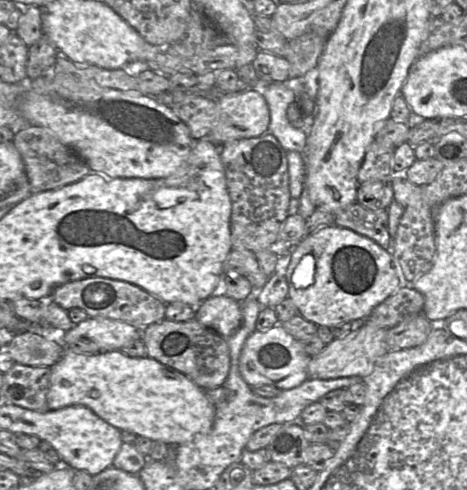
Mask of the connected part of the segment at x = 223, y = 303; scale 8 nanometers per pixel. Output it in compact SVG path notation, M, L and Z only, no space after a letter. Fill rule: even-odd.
M212 295L195 308L194 318L205 327L228 338L242 323L241 304L226 295Z

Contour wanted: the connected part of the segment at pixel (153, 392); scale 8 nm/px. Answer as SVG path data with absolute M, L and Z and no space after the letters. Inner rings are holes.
M73 325L63 334L61 359L51 367L49 410L83 405L121 431L167 444L184 444L211 430L215 407L205 392L182 373L148 356L129 357L122 350L78 354L70 348L77 341Z

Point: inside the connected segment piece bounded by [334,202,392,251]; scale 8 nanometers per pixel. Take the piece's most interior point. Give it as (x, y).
(373, 224)

